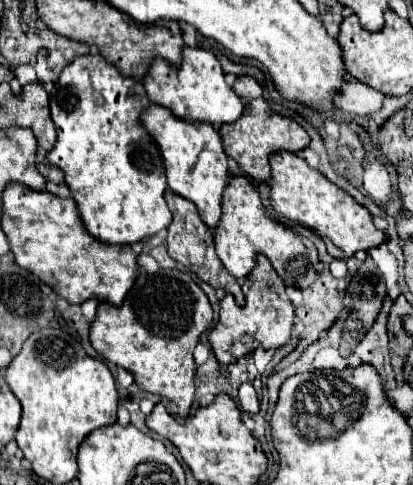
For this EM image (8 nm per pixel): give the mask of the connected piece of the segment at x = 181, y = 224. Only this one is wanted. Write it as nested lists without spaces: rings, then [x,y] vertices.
[[[170,189],[164,193],[164,199],[174,215],[172,223],[168,225],[168,237],[166,237],[166,247],[168,247],[168,255],[176,261],[180,261],[182,265],[186,265],[188,269],[192,269],[202,281],[206,281],[208,285],[212,285],[214,289],[224,289],[226,293],[232,293],[236,297],[236,303],[242,305],[244,303],[244,295],[240,289],[240,283],[224,269],[224,265],[220,263],[216,251],[214,251],[214,237],[210,227],[200,219],[196,205],[186,201],[184,197],[178,197],[176,193],[172,193]]]

